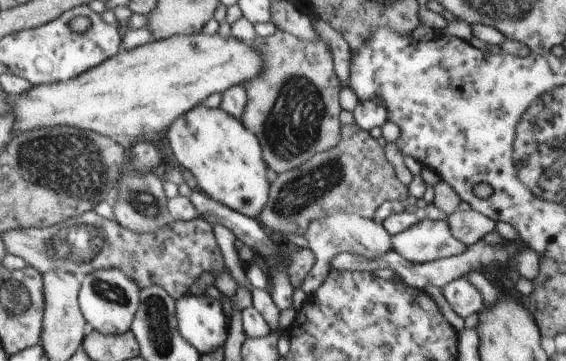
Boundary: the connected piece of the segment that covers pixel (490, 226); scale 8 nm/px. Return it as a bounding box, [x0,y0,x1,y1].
[446,208,495,248]

